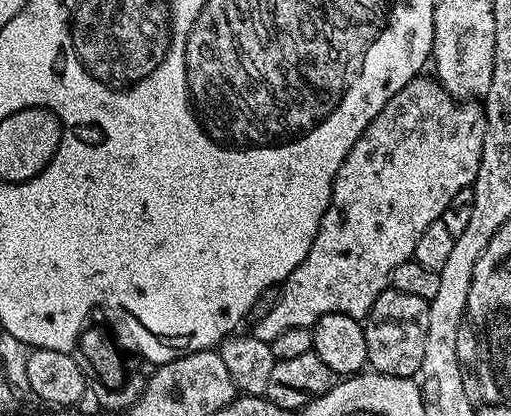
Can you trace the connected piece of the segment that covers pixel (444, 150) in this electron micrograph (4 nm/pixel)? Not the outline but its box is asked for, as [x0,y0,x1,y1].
[252,77,486,343]

